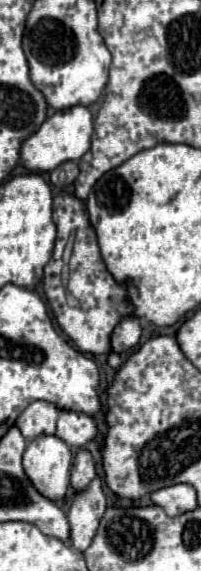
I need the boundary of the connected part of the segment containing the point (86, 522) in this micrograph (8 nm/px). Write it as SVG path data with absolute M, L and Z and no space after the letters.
M95 478L83 492L79 492L75 496L75 500L71 502L67 520L71 526L71 546L79 552L85 552L87 546L91 544L97 528L99 528L99 520L105 512L105 494L101 490L101 480Z

